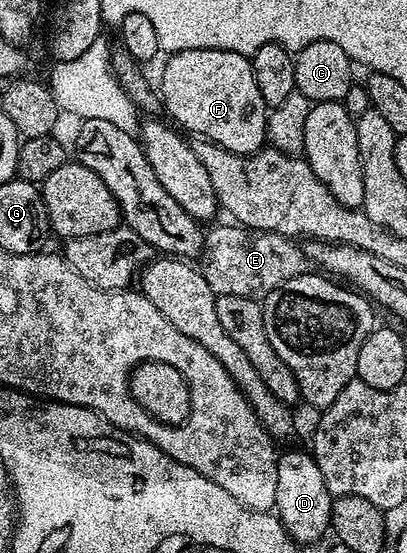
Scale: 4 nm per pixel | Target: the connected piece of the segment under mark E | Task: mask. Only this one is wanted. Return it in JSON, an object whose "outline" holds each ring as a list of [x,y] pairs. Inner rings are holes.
{"outline":[[[239,224],[228,225],[218,230],[217,242],[208,245],[201,263],[202,274],[217,295],[263,298],[287,280],[310,271],[309,259],[292,239]]]}

